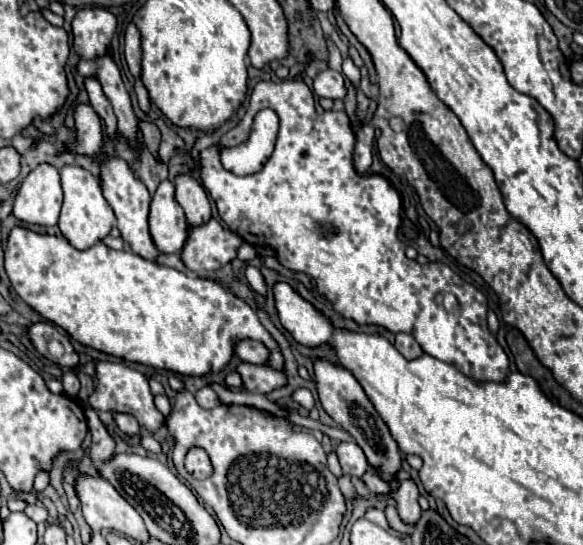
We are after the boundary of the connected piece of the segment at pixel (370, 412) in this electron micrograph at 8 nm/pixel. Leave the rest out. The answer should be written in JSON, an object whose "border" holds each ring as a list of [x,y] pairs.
{"border":[[[315,359],[313,369],[315,369],[315,387],[317,387],[319,401],[321,401],[323,409],[329,413],[329,417],[335,423],[339,423],[345,431],[349,431],[355,437],[355,441],[363,449],[369,465],[379,467],[381,477],[385,481],[393,479],[393,475],[401,469],[401,453],[399,453],[397,443],[393,441],[387,425],[383,423],[379,413],[371,405],[371,401],[367,399],[359,381],[347,369],[339,367],[327,359]]]}

